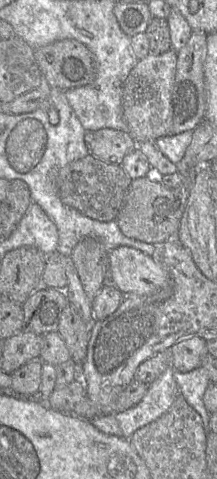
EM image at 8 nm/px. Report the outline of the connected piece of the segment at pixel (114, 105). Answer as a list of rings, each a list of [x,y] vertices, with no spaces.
[[[113,84],[83,87],[65,91],[69,104],[86,131],[95,132],[102,128],[127,131],[122,109],[123,86]]]

